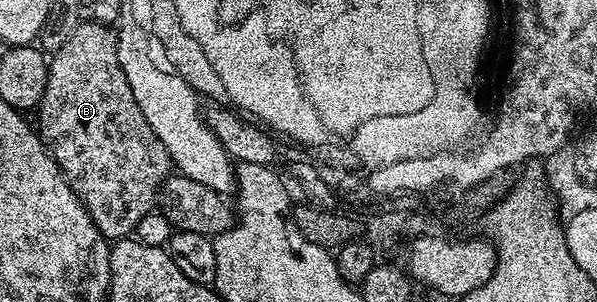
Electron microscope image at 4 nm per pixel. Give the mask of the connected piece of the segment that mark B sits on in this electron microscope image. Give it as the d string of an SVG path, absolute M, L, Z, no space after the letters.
M80 21L77 29L69 33L69 41L50 56L47 64L47 84L37 108L39 138L47 146L47 152L61 169L71 191L85 205L89 217L108 241L128 238L131 231L147 214L157 207L160 187L172 174L166 167L167 150L161 145L161 137L149 129L137 101L133 101L133 89L123 79L124 70L117 61L114 48L116 33L106 23Z

